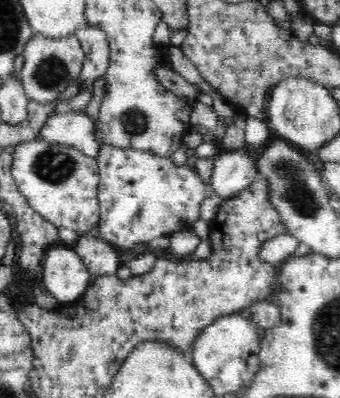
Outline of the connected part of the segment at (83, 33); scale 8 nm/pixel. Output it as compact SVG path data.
M89 23L80 26L74 33L77 34L85 52L83 67L76 81L78 84L83 84L81 91L92 89L92 82L107 74L110 47L106 33Z

